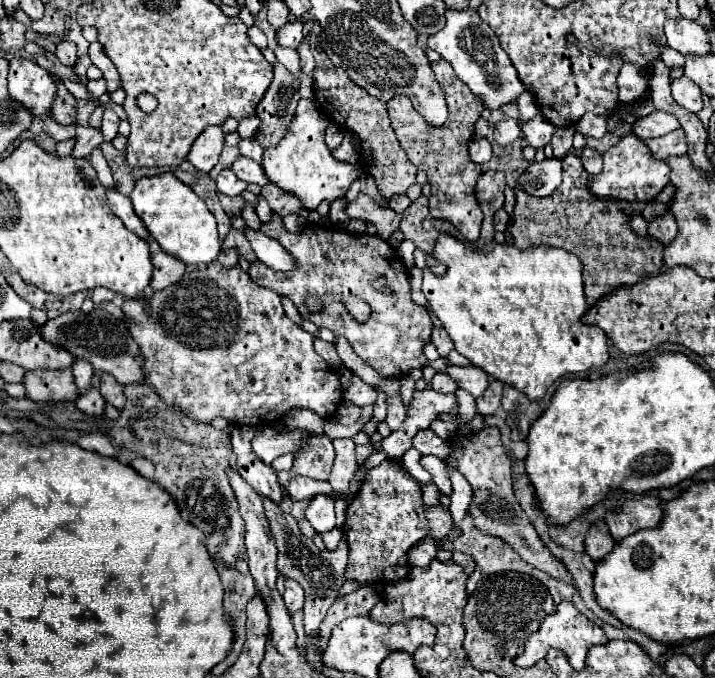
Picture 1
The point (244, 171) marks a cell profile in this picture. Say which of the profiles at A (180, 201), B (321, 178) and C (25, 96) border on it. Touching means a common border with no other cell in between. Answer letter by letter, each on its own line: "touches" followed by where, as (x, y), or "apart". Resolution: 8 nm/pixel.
A: apart
B: touches (264, 172)
C: apart

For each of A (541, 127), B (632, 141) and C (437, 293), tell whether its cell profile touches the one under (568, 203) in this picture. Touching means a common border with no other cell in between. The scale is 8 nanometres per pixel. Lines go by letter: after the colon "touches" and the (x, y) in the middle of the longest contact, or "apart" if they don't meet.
A: apart
B: touches (598, 196)
C: touches (566, 251)

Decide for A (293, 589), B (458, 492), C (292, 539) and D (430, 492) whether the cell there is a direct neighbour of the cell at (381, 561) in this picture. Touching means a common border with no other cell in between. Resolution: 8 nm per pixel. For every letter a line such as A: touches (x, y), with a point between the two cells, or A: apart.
A: apart
B: touches (451, 515)
C: touches (347, 556)
D: touches (423, 500)

